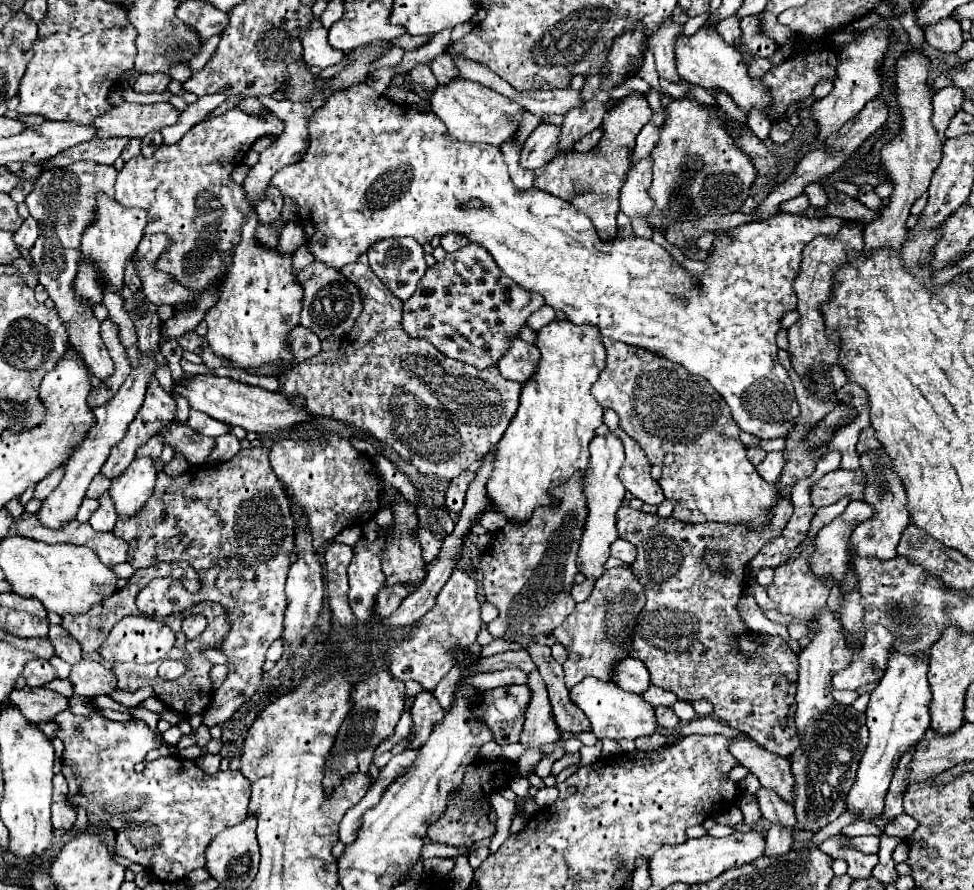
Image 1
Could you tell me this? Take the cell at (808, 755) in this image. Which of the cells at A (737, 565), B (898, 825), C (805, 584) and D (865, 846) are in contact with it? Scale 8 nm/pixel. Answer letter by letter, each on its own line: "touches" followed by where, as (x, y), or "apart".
A: touches (796, 709)
B: apart
C: touches (818, 612)
D: apart

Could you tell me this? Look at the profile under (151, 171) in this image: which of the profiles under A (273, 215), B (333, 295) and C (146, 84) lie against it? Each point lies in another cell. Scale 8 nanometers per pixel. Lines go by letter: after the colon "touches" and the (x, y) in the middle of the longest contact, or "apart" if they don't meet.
A: touches (256, 214)
B: touches (302, 297)
C: apart

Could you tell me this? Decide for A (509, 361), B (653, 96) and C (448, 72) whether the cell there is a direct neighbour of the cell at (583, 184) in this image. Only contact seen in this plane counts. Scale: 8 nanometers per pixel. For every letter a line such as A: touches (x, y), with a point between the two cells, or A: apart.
A: apart
B: touches (648, 104)
C: apart

